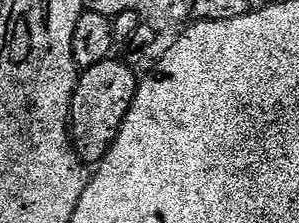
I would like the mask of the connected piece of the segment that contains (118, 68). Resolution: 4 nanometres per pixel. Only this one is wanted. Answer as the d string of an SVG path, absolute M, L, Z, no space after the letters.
M107 60L96 64L92 68L81 71L78 75L78 83L74 89L74 99L70 105L70 124L72 127L72 145L74 153L86 164L97 164L105 158L110 151L110 146L116 140L124 120L134 103L134 97L138 91L139 75L134 75L122 62Z

